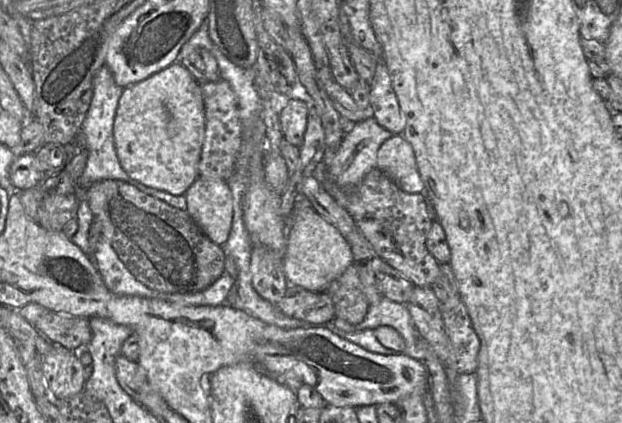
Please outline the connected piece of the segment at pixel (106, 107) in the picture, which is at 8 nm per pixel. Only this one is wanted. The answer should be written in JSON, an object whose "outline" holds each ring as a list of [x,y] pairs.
{"outline":[[[107,66],[102,67],[95,74],[92,101],[78,135],[78,148],[86,148],[88,151],[88,159],[85,170],[79,180],[79,188],[86,191],[92,184],[101,180],[120,180],[135,186],[147,195],[160,199],[175,208],[187,210],[185,195],[172,195],[165,191],[148,187],[132,179],[122,168],[114,143],[114,121],[123,90],[124,88],[116,84],[112,72]]]}

